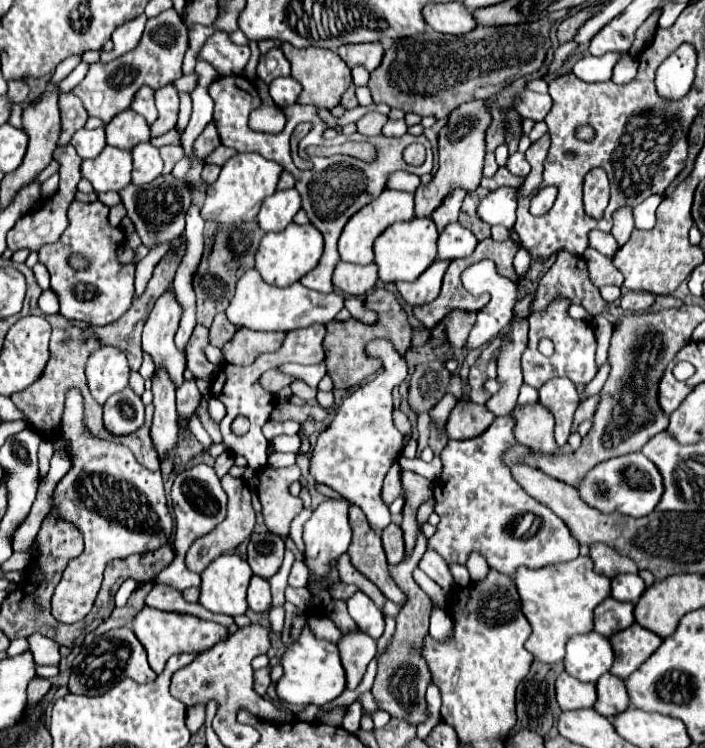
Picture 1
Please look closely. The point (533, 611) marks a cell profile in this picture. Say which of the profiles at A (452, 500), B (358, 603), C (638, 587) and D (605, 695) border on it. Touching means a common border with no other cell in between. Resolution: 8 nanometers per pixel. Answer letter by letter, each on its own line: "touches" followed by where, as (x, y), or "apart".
A: touches (544, 565)
B: apart
C: touches (611, 587)
D: apart

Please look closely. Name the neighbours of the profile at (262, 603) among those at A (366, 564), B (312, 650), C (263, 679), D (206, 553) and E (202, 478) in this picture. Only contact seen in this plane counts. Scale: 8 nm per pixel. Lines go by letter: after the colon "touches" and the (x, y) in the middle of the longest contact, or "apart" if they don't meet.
A: apart
B: apart
C: apart
D: apart
E: apart

